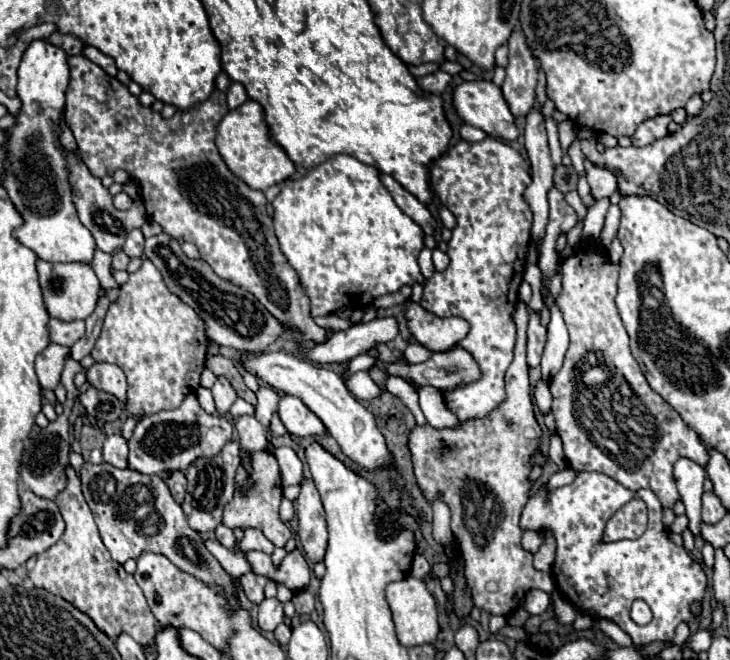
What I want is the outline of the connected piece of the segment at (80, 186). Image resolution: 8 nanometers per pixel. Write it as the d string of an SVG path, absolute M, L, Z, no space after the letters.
M66 153L66 159L68 159L68 169L70 169L70 183L72 183L72 197L74 197L74 203L76 203L76 209L78 209L78 217L80 221L84 223L84 227L94 235L96 239L96 247L106 251L106 253L112 253L116 249L120 249L126 241L126 235L140 227L144 221L146 221L146 211L144 211L144 205L142 205L142 215L140 215L140 205L132 205L128 211L118 211L114 205L112 205L112 195L108 193L108 189L100 183L100 179L92 177L88 167L84 167L80 155L70 155Z

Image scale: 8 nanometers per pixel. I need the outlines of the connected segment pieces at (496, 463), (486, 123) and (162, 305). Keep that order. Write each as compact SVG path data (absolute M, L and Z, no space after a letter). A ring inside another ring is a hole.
M518 303L514 323L518 329L516 349L514 349L514 361L510 363L506 371L506 401L492 411L492 415L484 419L472 419L468 423L462 423L458 429L434 429L432 425L414 427L410 433L410 451L412 451L412 463L414 473L418 479L420 489L424 491L426 499L432 503L438 493L442 493L444 503L452 511L452 533L460 545L460 551L466 561L466 579L472 589L474 605L488 611L490 615L502 615L506 617L512 613L520 603L524 601L524 595L530 589L544 589L546 593L552 593L554 581L550 573L536 571L532 567L532 553L524 551L520 545L522 531L520 531L520 511L524 509L524 503L530 497L532 483L528 481L530 455L540 447L540 427L534 419L532 411L532 397L530 397L530 383L528 383L528 365L526 365L526 327L528 327L528 305ZM494 581L498 585L496 593L490 593L486 589L486 583Z
M482 79L480 81L462 81L452 91L452 105L464 123L486 131L490 137L506 139L506 141L514 141L518 137L514 115L510 113L500 87L496 87L492 81L482 81Z
M144 259L142 267L128 277L122 285L120 297L110 303L108 313L104 317L102 333L96 341L96 349L92 349L90 357L94 361L106 361L118 365L128 379L128 393L124 409L134 417L144 417L158 413L162 409L176 409L186 395L194 393L200 387L200 373L206 365L206 347L208 337L204 335L204 323L196 319L196 313L186 303L180 303L176 295L172 295L150 259Z

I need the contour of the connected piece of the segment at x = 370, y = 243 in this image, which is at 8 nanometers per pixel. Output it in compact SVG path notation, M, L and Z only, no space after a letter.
M334 155L310 169L306 177L284 181L272 207L274 233L310 299L312 317L326 317L340 309L362 309L376 297L394 293L402 285L414 285L416 281L424 283L418 269L418 253L424 247L424 233L394 203L392 195L380 183L376 167L362 163L352 155Z

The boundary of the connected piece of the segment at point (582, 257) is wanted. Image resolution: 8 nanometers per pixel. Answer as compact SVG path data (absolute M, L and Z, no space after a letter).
M582 241L578 251L562 259L562 291L556 297L556 305L562 311L562 317L568 325L570 347L564 359L562 369L552 377L550 391L554 395L552 413L556 419L556 431L564 443L564 455L572 469L576 471L598 471L616 479L630 491L650 489L658 497L663 508L672 509L680 500L673 477L673 466L680 457L688 457L698 465L708 465L708 449L700 437L680 419L680 415L668 407L668 403L652 391L640 365L630 353L628 333L622 325L618 309L614 305L616 283L618 283L618 265L610 261L606 251L600 251L596 241Z

